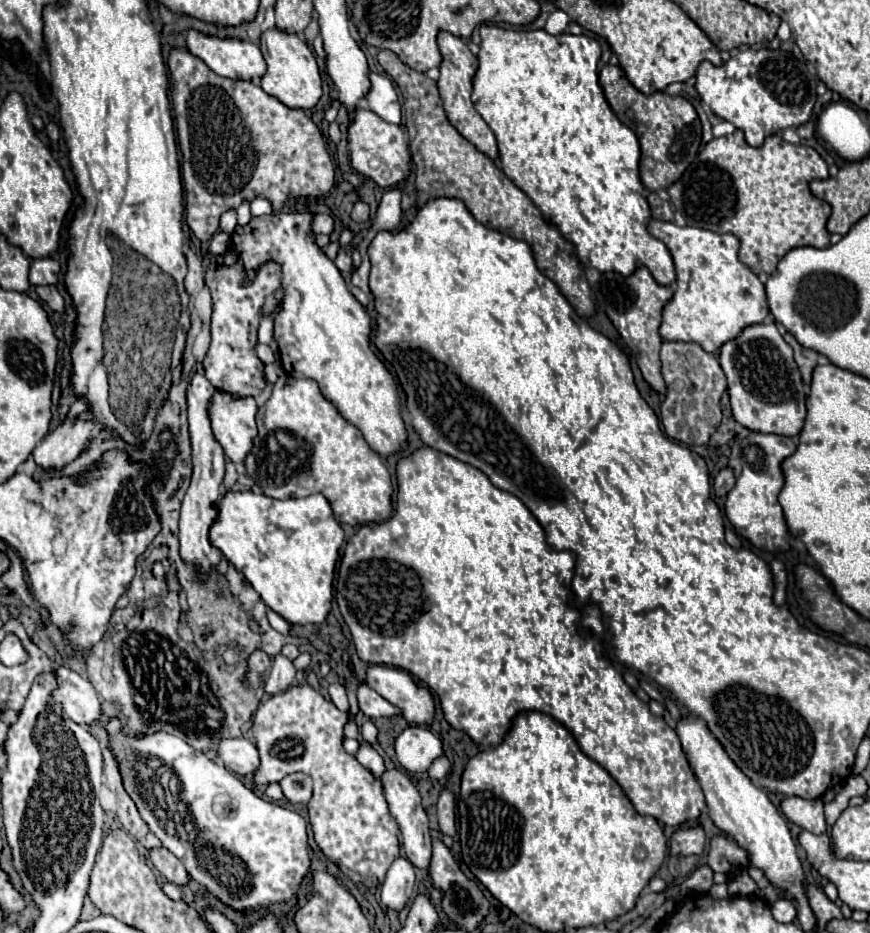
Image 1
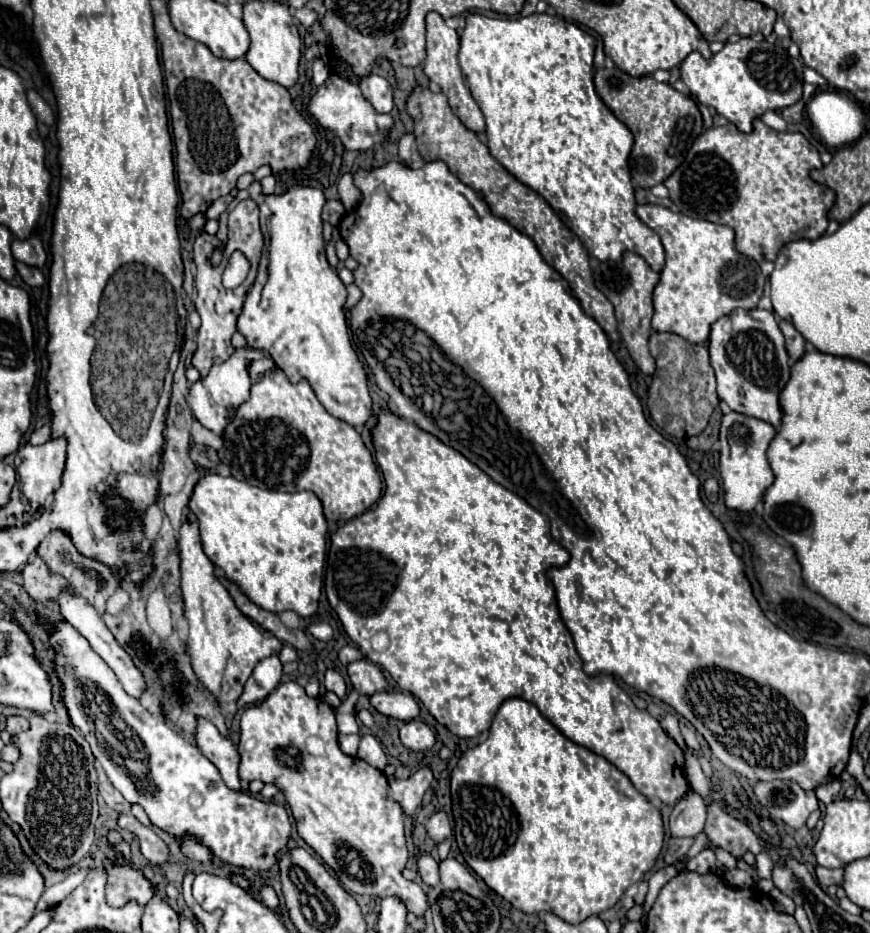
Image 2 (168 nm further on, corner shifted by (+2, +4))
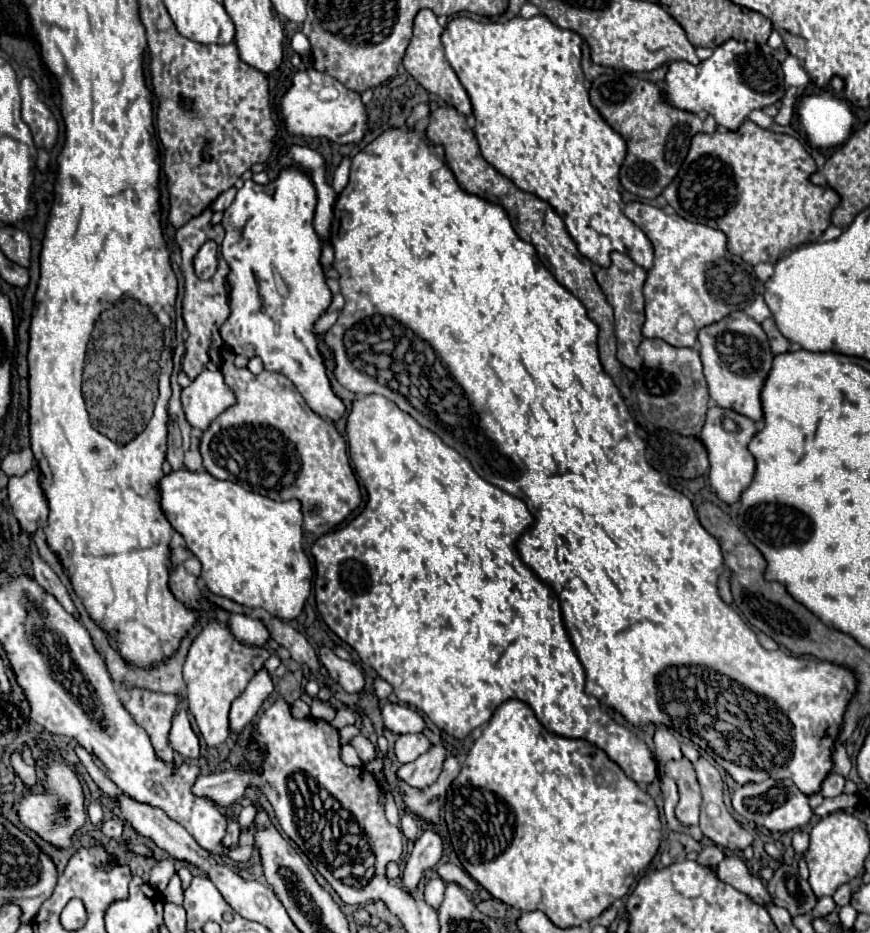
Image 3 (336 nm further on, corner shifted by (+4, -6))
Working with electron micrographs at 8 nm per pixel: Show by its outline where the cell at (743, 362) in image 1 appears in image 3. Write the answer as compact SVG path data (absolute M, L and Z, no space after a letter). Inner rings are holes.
M732 312L724 320L704 326L698 334L700 358L704 366L704 376L708 380L712 400L726 410L748 416L756 424L762 424L762 384L770 374L774 354L770 352L768 336L764 328L744 312Z

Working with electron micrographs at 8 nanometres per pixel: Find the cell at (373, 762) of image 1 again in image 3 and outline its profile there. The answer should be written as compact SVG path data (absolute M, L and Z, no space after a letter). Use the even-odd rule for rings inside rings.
M356 736L350 744L356 748L356 752L358 752L362 764L368 764L370 760L376 760L376 746L374 746L368 738L364 738L364 736Z

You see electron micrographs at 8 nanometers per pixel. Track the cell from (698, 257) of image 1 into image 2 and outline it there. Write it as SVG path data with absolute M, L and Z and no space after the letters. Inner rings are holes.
M640 204L636 206L636 214L660 236L666 252L666 264L654 288L652 330L674 332L688 342L704 344L716 318L736 308L756 308L764 292L766 276L752 258L736 250L734 230L730 226L696 220L658 204Z

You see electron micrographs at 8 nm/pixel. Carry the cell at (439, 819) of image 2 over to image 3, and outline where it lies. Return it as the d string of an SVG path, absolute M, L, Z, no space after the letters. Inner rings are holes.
M424 830L422 836L416 840L414 850L412 850L412 854L406 862L404 874L402 874L402 882L404 882L406 890L410 890L410 892L416 890L416 886L422 878L422 872L426 868L434 868L440 862L442 852L444 852L442 838L434 830Z

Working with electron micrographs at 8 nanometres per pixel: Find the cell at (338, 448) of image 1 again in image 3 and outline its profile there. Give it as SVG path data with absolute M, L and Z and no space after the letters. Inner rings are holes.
M228 346L222 348L222 372L236 394L236 404L224 410L202 436L200 452L206 470L218 480L234 480L242 488L272 500L300 500L304 506L304 530L316 536L322 536L328 530L340 526L350 514L360 508L362 492L350 466L346 440L340 436L334 424L330 420L322 420L316 412L312 412L306 400L302 400L300 392L294 388L292 380L286 376L266 370L254 376L248 368L236 368L234 352Z

